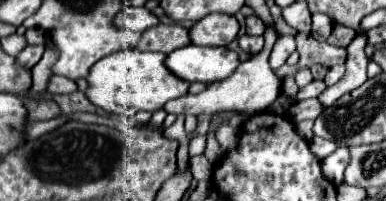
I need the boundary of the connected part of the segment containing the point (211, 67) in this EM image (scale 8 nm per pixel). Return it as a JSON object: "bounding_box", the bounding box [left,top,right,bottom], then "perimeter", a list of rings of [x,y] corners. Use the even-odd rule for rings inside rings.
{"bounding_box":[164,47,238,83],"perimeter":[[[180,47],[166,55],[164,65],[180,79],[214,83],[230,77],[238,67],[238,53],[226,47]]]}

